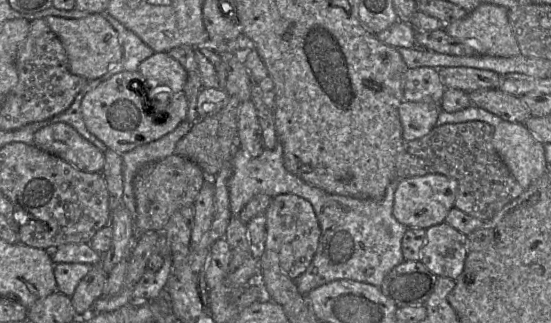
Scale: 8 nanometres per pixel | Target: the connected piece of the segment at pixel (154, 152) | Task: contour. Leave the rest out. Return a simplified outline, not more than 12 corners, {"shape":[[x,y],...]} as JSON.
{"shape":[[193,123],[122,155],[123,204],[136,215],[134,177],[174,154]]}

